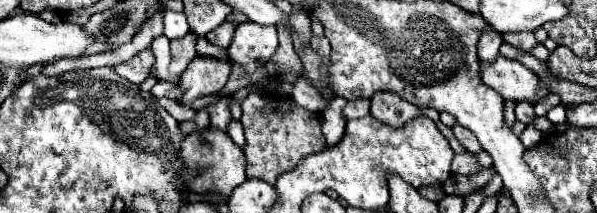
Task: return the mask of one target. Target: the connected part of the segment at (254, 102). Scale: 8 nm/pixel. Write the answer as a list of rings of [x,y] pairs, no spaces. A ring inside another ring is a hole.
[[[251,90],[241,102],[243,116],[241,124],[245,128],[245,156],[247,156],[247,176],[275,184],[277,176],[297,168],[297,164],[309,154],[317,154],[327,148],[325,136],[321,132],[321,122],[315,112],[297,106],[289,96],[267,96]]]

